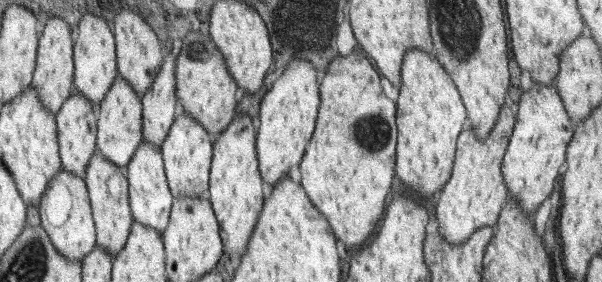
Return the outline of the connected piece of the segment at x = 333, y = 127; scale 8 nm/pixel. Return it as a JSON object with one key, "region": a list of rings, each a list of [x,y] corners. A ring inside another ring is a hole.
{"region":[[[351,52],[348,56],[338,55],[329,64],[328,71],[321,84],[321,111],[318,112],[318,120],[314,136],[310,139],[305,156],[302,159],[302,165],[299,166],[301,174],[301,187],[309,195],[309,199],[314,205],[325,215],[326,220],[332,225],[332,229],[337,233],[338,240],[342,240],[346,244],[346,248],[364,244],[368,240],[368,236],[374,232],[374,228],[378,226],[378,222],[382,220],[384,214],[384,206],[386,206],[386,196],[388,190],[392,188],[392,178],[394,178],[394,162],[396,162],[396,104],[392,102],[386,94],[382,94],[382,86],[380,86],[380,76],[374,70],[374,66],[360,54]]]}

